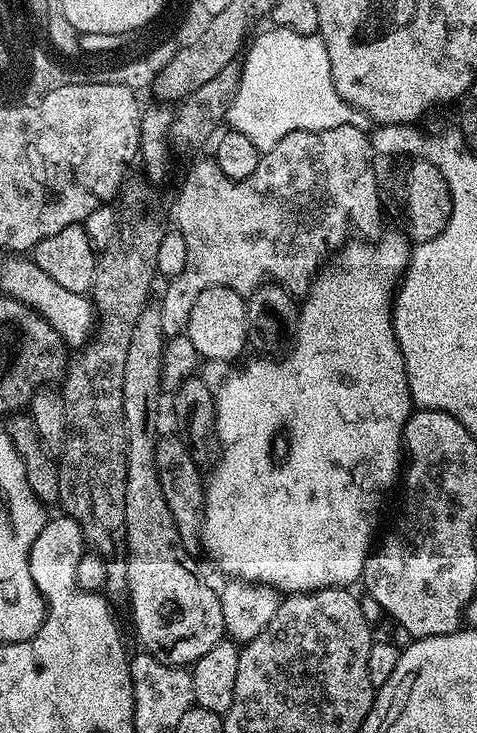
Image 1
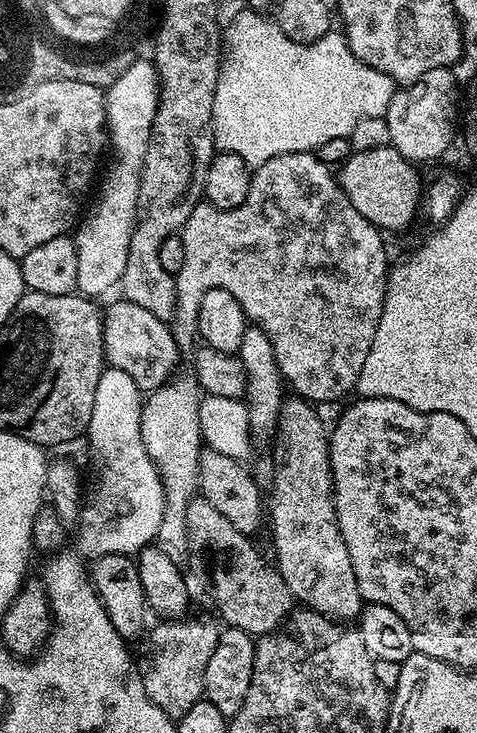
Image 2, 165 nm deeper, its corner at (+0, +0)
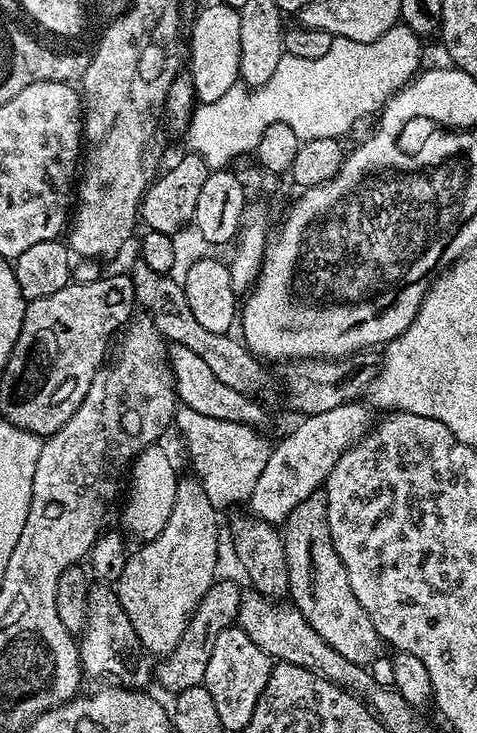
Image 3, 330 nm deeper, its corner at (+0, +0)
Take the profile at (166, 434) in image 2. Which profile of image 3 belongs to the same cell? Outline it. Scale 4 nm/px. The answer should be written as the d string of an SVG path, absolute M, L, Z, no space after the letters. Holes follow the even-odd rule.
M188 474L188 477L177 479L176 493L174 494L174 510L170 510L170 518L166 518L166 526L162 526L162 534L158 534L154 540L145 540L139 545L140 549L133 554L132 557L123 561L122 567L115 577L114 587L116 596L120 600L122 610L126 614L126 618L130 618L130 626L134 626L134 634L138 634L138 638L142 642L145 652L156 658L169 656L174 650L174 646L178 646L178 638L182 638L182 634L186 630L186 626L190 622L190 618L194 614L194 610L198 606L198 602L202 602L202 598L210 590L210 586L216 583L218 573L216 573L216 563L220 560L220 520L218 510L210 504L210 500L206 496L206 492L195 475Z

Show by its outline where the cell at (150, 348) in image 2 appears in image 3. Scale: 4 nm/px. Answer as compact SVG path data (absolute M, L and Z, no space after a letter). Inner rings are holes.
M172 344L168 349L168 365L172 368L172 381L176 383L176 395L183 407L209 418L225 419L227 422L252 425L257 430L263 429L263 424L268 420L268 412L256 401L259 399L226 386L226 382L221 382L211 372L210 366L206 366L206 362L202 362L202 358L194 354L194 350Z

